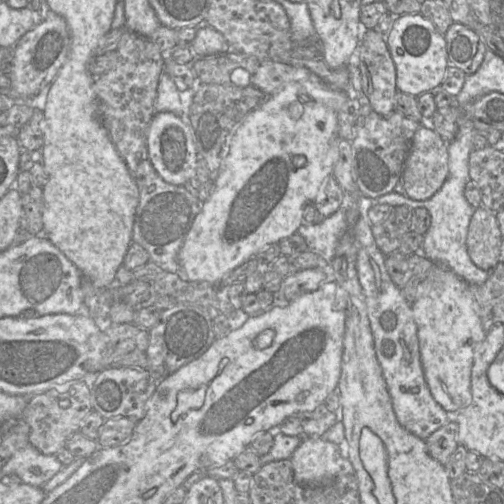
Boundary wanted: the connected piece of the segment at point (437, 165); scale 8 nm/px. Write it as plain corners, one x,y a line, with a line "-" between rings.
419,127
401,176
406,196
426,200
442,187
448,176
448,145
436,131

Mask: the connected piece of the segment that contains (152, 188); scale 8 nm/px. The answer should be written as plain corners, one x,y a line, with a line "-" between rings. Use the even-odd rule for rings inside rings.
150,160
141,163
135,179
139,189
139,203
134,217
132,242
140,244
148,252
149,262
157,264
165,271
181,275
178,253
202,209
203,202
186,186
164,181

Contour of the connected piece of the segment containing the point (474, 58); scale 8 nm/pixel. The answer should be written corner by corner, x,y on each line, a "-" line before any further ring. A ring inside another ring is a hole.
452,22
444,35
444,38
446,41
449,65
461,69
466,75
474,74
481,66
487,51
487,46
482,38
480,38
472,29
455,22

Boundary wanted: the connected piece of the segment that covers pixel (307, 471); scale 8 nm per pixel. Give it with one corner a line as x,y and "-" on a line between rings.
302,436
290,460
297,483
321,486
333,481
347,458
346,440
336,445
318,436

